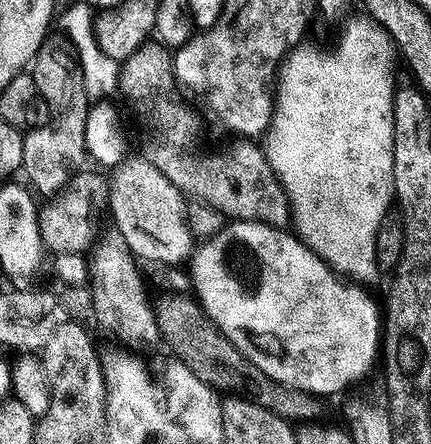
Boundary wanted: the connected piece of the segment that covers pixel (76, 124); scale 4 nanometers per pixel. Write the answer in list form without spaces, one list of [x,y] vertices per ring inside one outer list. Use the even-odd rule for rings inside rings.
[[[57,100],[53,106],[54,116],[51,121],[43,123],[40,127],[27,132],[24,135],[23,143],[23,161],[21,163],[21,170],[25,174],[27,184],[39,195],[41,198],[48,199],[61,190],[61,188],[69,184],[69,177],[72,173],[74,165],[84,159],[84,133],[85,133],[85,117],[87,115],[87,108],[85,106],[67,106],[65,100]]]

